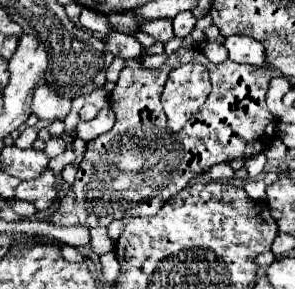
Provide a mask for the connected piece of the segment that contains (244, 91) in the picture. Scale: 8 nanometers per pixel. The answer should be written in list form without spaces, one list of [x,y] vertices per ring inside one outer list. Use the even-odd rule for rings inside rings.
[[[178,49],[158,69],[146,69],[140,59],[126,61],[116,89],[110,95],[116,123],[108,133],[90,141],[72,191],[58,199],[48,223],[62,227],[108,227],[114,219],[124,219],[126,215],[154,215],[160,205],[180,193],[198,171],[220,161],[248,159],[262,153],[274,139],[278,125],[264,101],[270,79],[270,67],[246,65],[242,69],[242,65],[234,65],[234,61],[214,65],[204,55],[200,59],[196,49],[192,53],[190,49]],[[190,59],[208,69],[212,91],[202,111],[196,113],[196,119],[174,133],[166,125],[160,93],[168,73],[182,63],[190,63]]]

